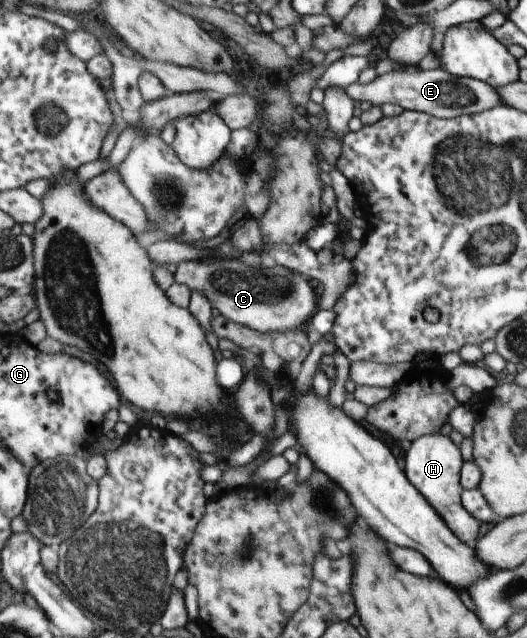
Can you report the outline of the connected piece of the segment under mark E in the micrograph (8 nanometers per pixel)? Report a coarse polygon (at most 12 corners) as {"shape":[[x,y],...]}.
{"shape":[[409,66],[342,91],[435,118],[502,105],[487,83]]}

